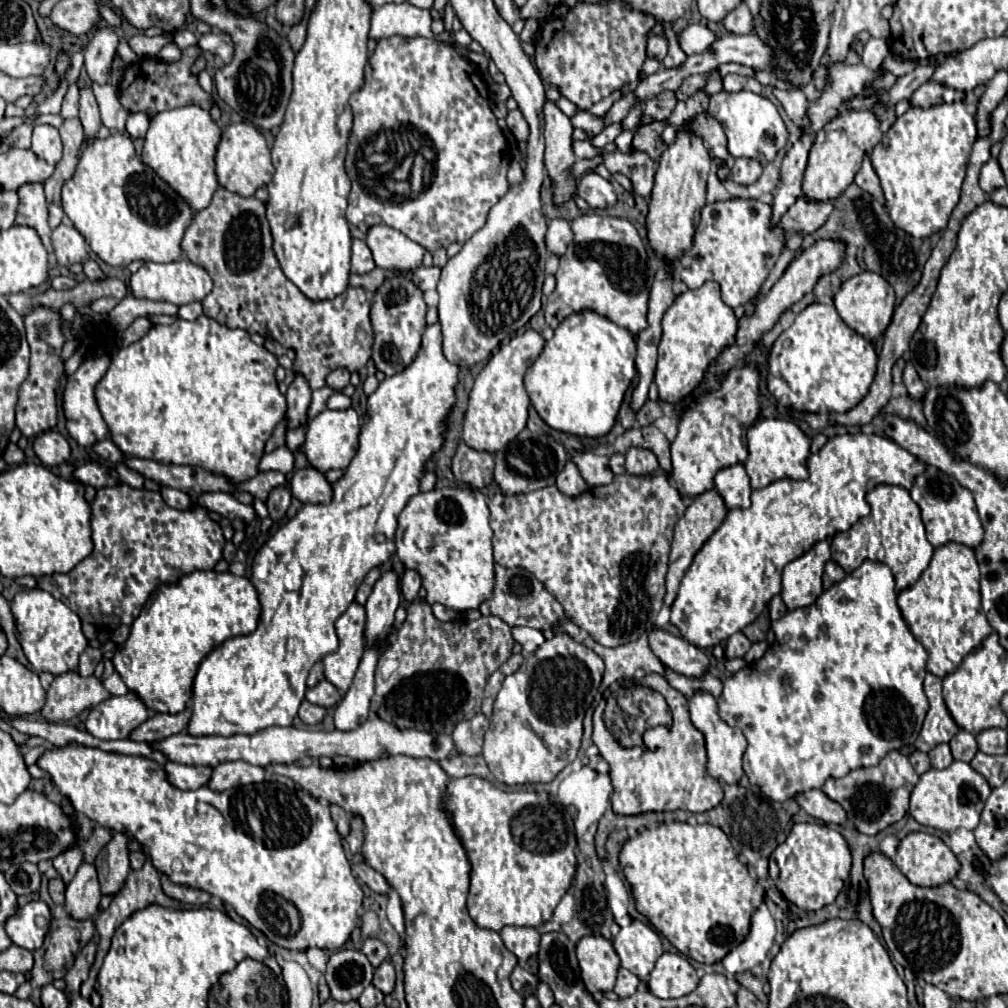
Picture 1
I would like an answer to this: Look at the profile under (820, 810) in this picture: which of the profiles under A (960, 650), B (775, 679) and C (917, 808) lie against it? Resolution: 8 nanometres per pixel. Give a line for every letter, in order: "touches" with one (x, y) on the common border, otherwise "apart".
A: apart
B: touches (807, 790)
C: apart

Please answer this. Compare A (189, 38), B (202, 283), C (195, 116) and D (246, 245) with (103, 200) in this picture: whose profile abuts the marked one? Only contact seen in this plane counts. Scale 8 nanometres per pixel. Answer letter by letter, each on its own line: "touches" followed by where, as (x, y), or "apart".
A: apart
B: touches (164, 262)
C: touches (167, 184)
D: touches (184, 234)

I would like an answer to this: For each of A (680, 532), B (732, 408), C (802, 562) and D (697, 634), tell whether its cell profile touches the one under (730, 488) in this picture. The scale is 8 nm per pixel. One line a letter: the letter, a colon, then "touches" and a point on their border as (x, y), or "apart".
A: touches (721, 498)
B: touches (723, 469)
C: apart
D: touches (741, 507)

